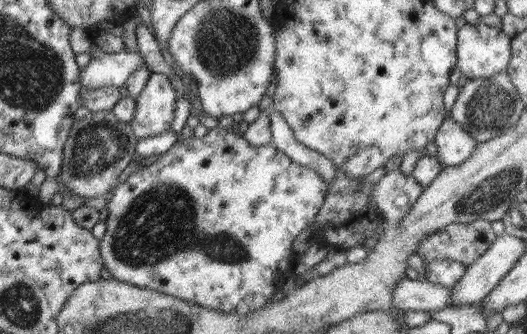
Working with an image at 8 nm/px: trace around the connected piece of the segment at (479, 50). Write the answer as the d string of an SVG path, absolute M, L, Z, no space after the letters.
M465 24L457 31L457 65L467 79L489 78L507 72L511 61L511 40L503 30L478 24Z

